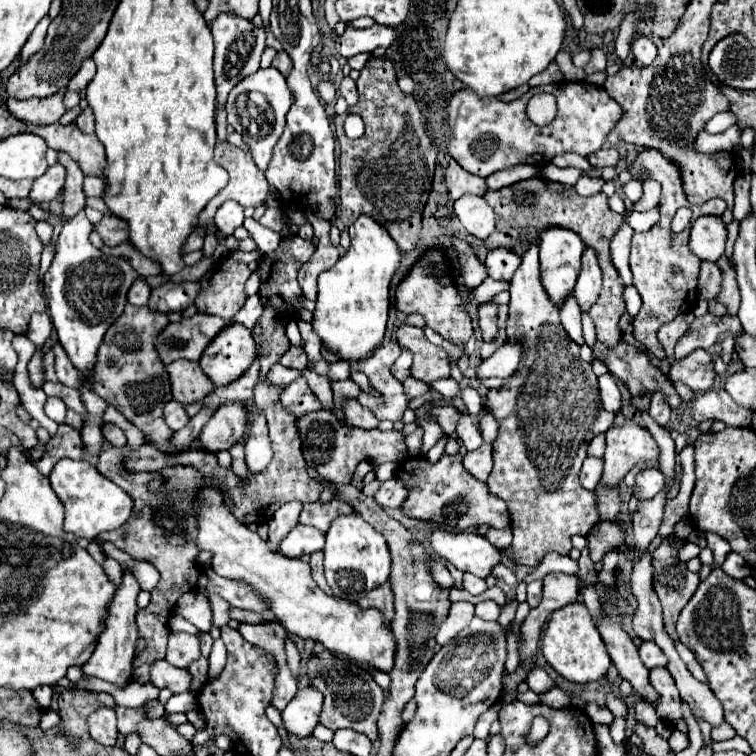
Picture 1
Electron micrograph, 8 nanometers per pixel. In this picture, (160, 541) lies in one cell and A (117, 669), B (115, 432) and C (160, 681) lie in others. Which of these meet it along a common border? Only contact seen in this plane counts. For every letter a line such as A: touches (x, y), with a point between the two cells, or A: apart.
A: touches (136, 624)
B: touches (121, 430)
C: touches (156, 659)

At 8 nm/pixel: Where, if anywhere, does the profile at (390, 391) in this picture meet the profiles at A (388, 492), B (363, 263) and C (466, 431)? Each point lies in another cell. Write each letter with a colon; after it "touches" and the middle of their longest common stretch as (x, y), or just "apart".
A: apart
B: touches (373, 351)
C: apart

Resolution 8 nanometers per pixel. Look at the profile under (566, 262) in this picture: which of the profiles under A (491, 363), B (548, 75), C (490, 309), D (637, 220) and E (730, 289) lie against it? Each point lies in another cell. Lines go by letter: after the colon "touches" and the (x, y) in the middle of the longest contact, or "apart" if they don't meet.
A: apart
B: apart
C: apart
D: apart
E: apart

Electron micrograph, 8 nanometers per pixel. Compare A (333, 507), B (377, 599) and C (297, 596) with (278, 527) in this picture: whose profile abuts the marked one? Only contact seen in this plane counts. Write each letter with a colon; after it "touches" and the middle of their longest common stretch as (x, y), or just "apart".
A: touches (300, 512)
B: apart
C: touches (270, 548)

